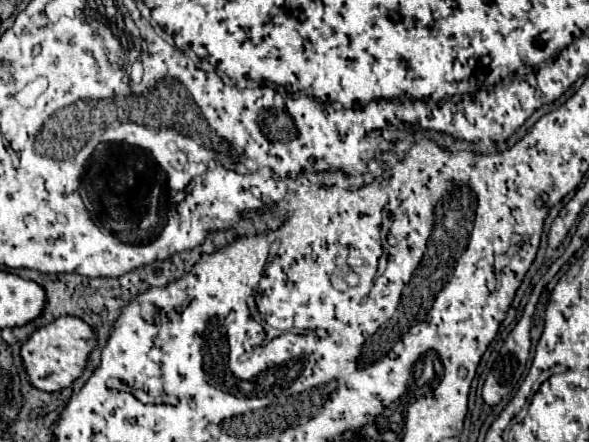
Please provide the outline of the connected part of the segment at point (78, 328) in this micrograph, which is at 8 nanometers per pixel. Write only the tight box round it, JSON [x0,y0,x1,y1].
[21,317,97,391]

